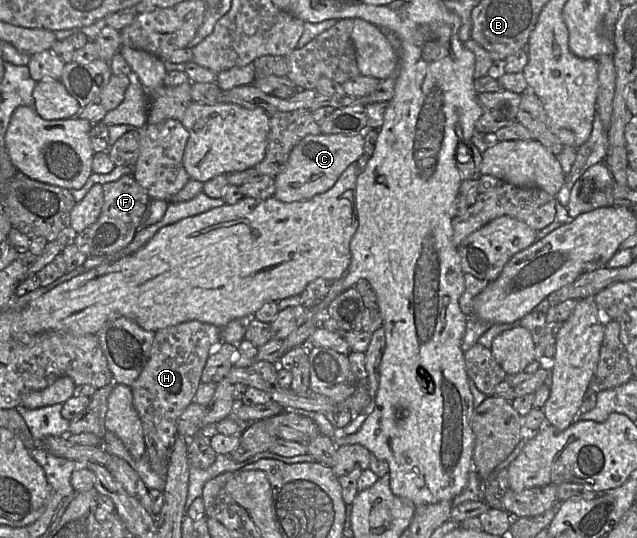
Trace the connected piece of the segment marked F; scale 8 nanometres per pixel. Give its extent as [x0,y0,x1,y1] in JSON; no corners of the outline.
[71,174,150,258]

